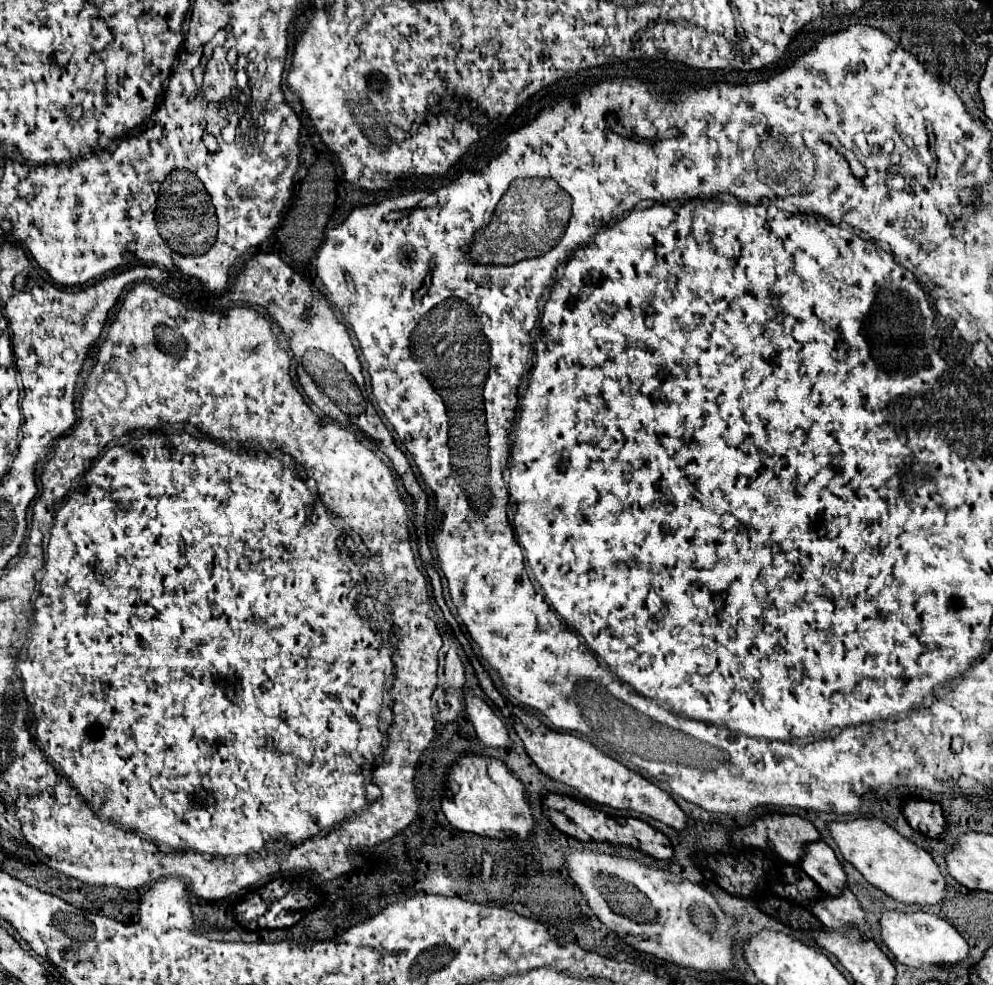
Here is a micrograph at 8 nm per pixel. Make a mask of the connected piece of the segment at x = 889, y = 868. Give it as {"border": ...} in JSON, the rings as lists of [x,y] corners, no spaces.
{"border":[[[856,818],[850,822],[830,822],[828,830],[834,842],[838,844],[844,860],[850,862],[854,868],[858,868],[860,874],[864,874],[864,878],[870,884],[890,894],[894,900],[920,906],[932,906],[942,900],[946,882],[936,862],[930,858],[926,850],[922,850],[908,838],[900,836],[884,820]]]}

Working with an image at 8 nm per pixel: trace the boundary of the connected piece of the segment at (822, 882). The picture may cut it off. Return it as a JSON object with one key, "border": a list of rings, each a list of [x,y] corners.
{"border":[[[818,840],[806,844],[804,854],[800,858],[800,866],[824,892],[834,896],[842,892],[846,884],[846,872],[838,862],[834,850],[826,842]]]}

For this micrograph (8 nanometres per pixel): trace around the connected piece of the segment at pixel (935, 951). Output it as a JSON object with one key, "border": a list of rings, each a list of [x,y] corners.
{"border":[[[886,912],[880,922],[880,938],[900,964],[930,968],[938,964],[956,964],[968,958],[968,944],[958,930],[932,912]]]}

